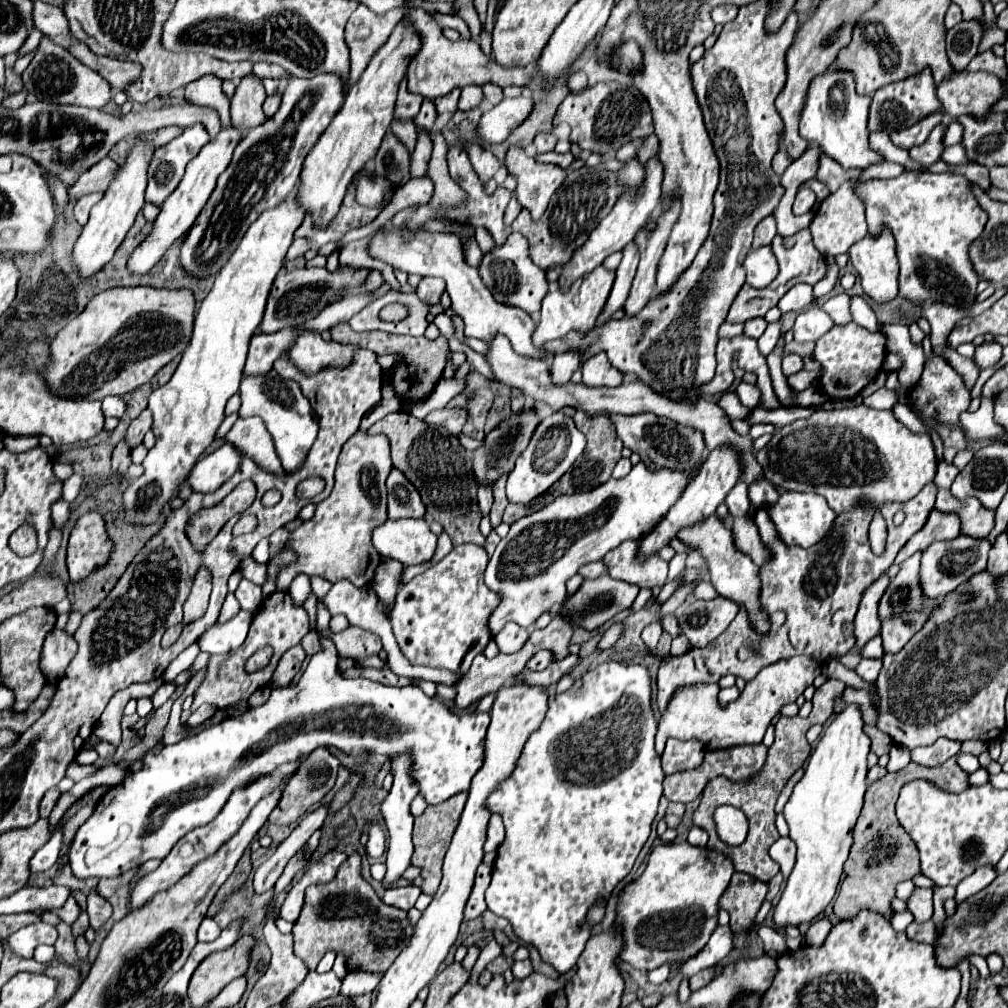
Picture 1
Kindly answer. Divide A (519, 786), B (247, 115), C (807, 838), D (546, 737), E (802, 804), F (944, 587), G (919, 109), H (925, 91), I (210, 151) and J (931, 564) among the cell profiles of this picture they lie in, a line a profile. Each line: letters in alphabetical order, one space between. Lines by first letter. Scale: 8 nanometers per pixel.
A D
B
C E
F J
G H
I

